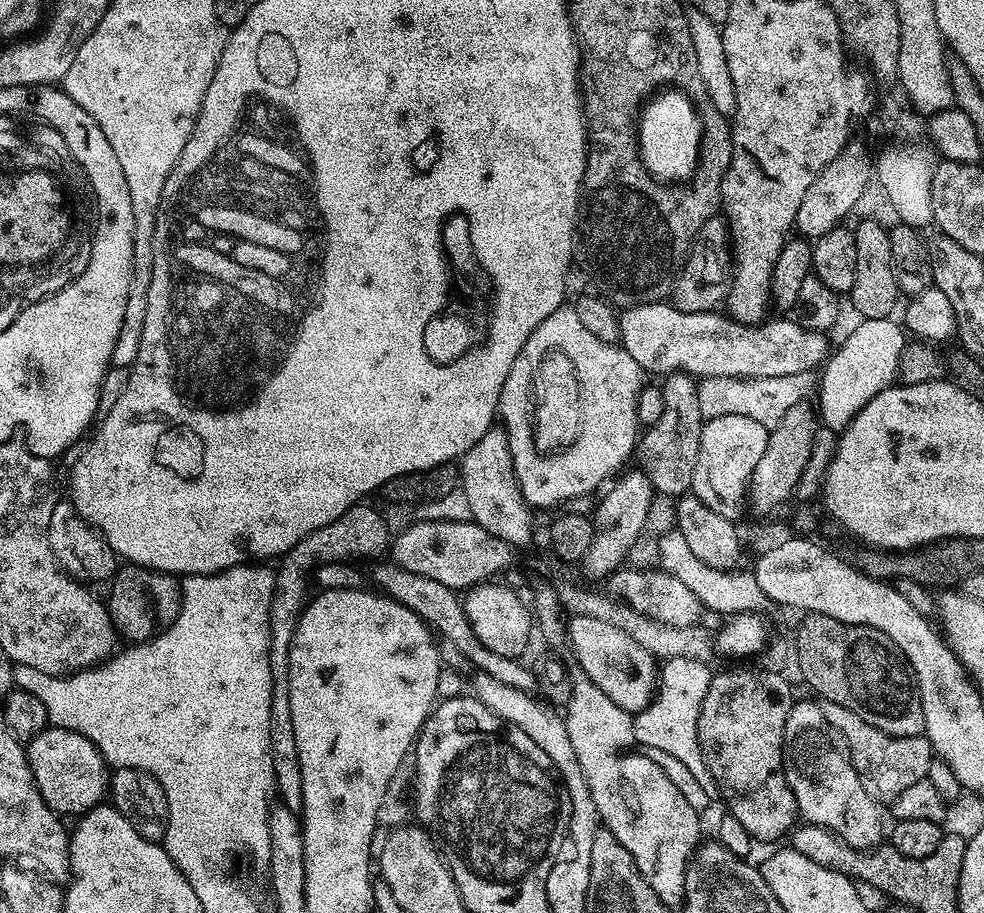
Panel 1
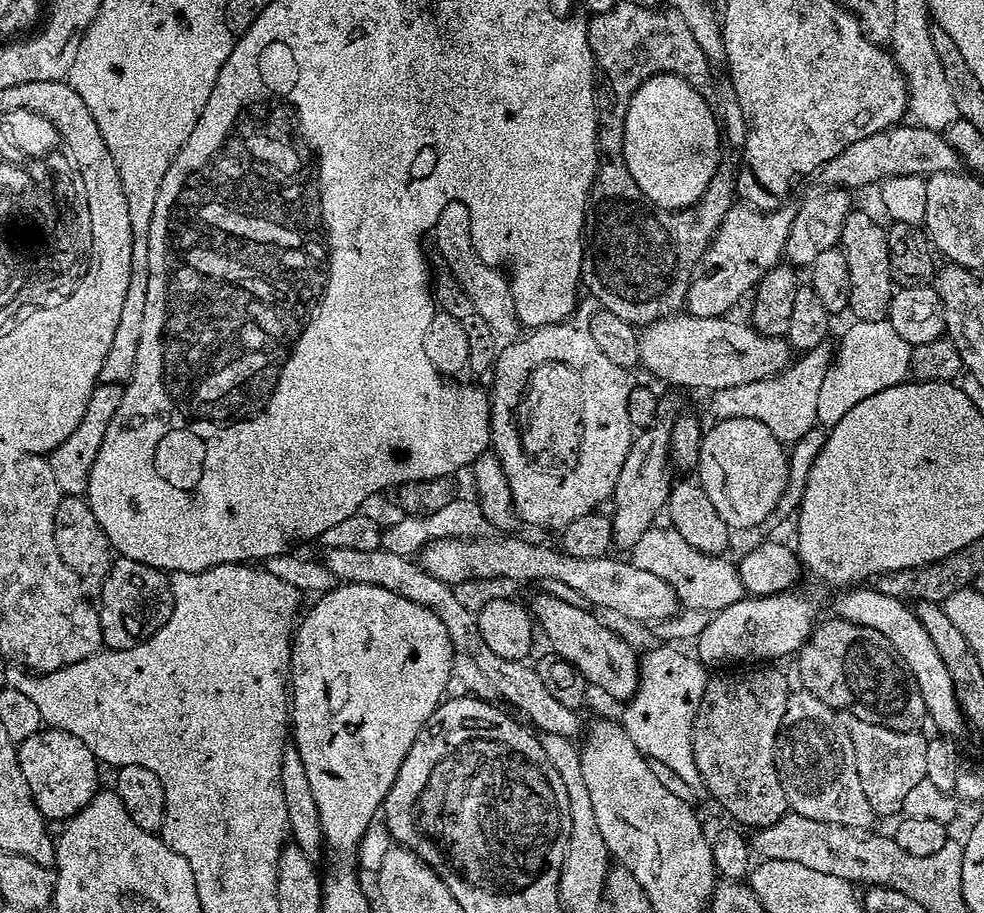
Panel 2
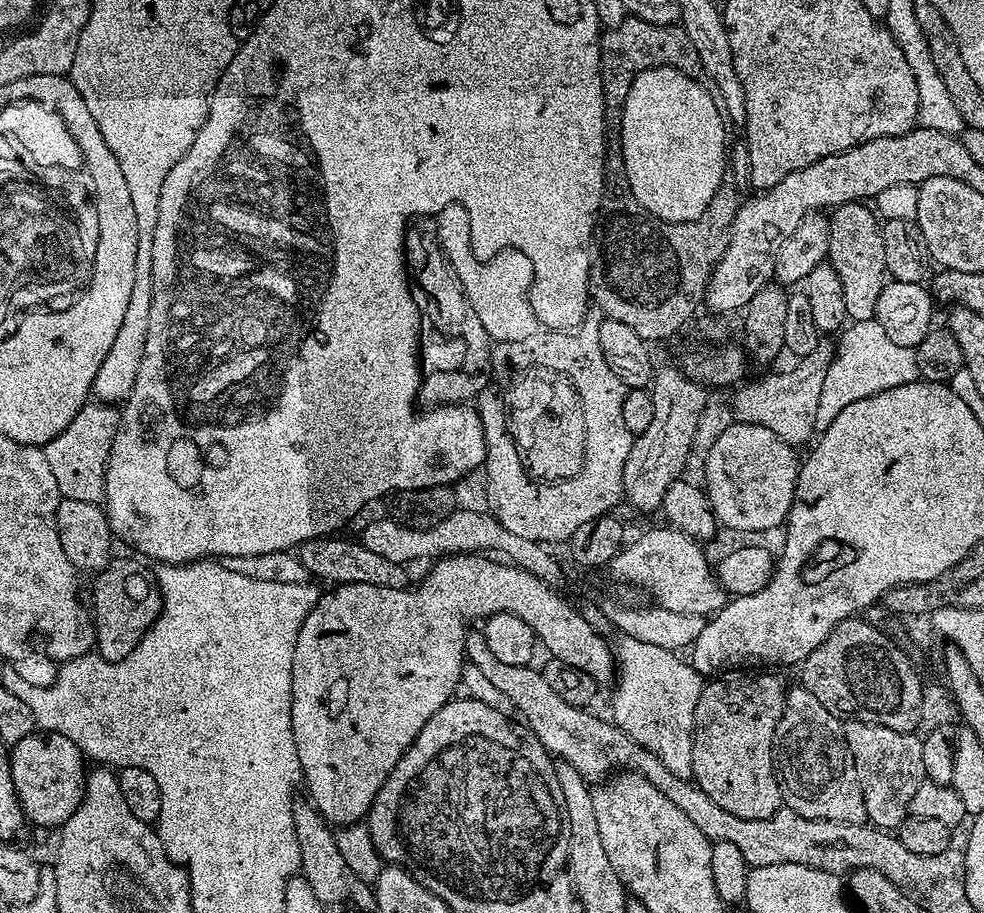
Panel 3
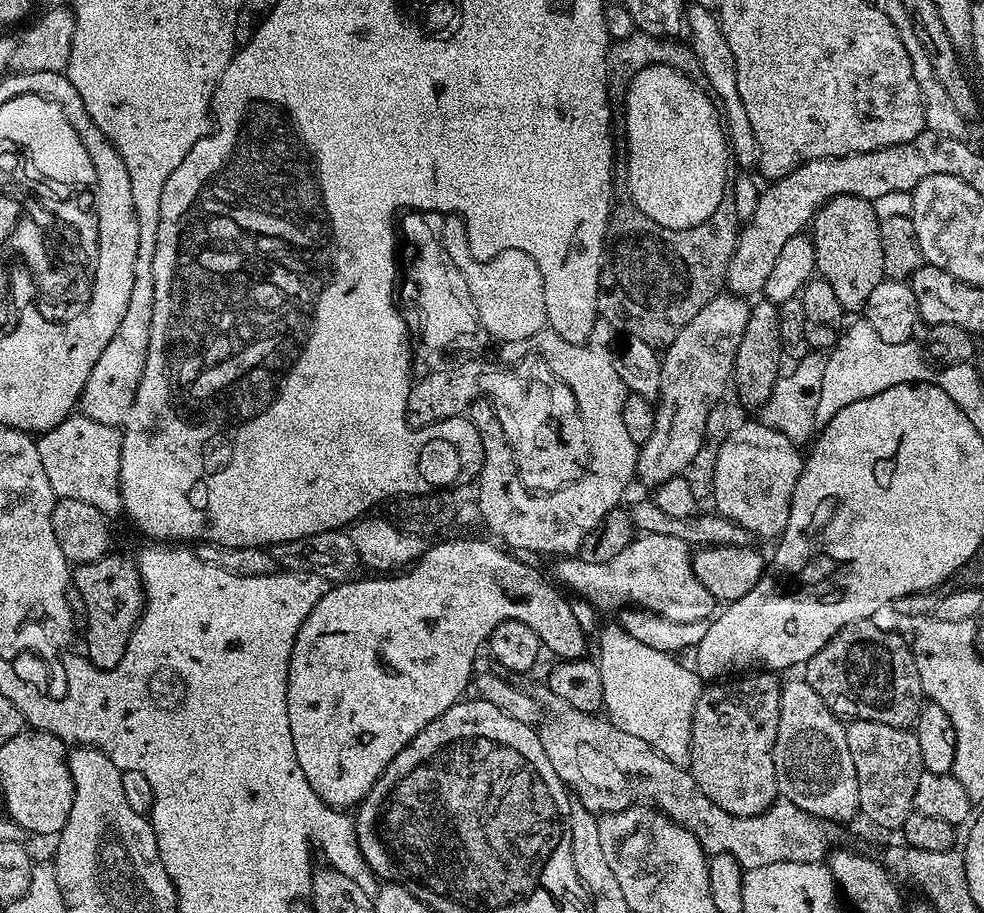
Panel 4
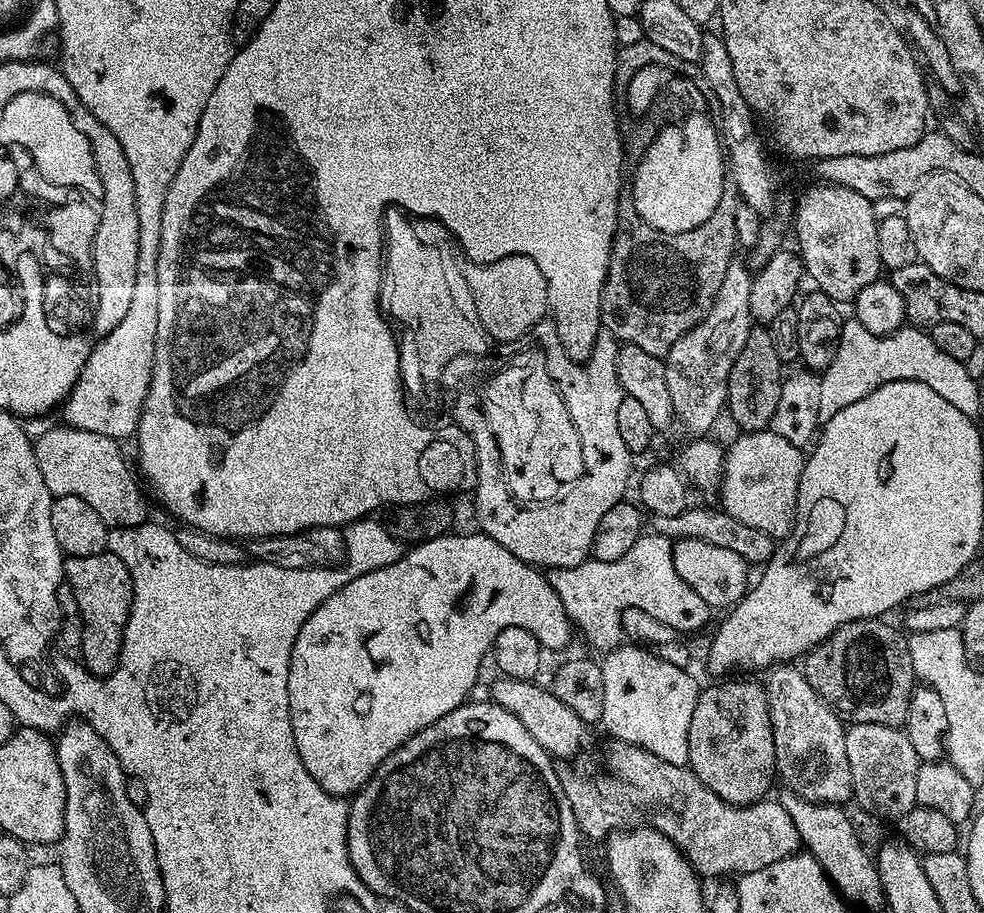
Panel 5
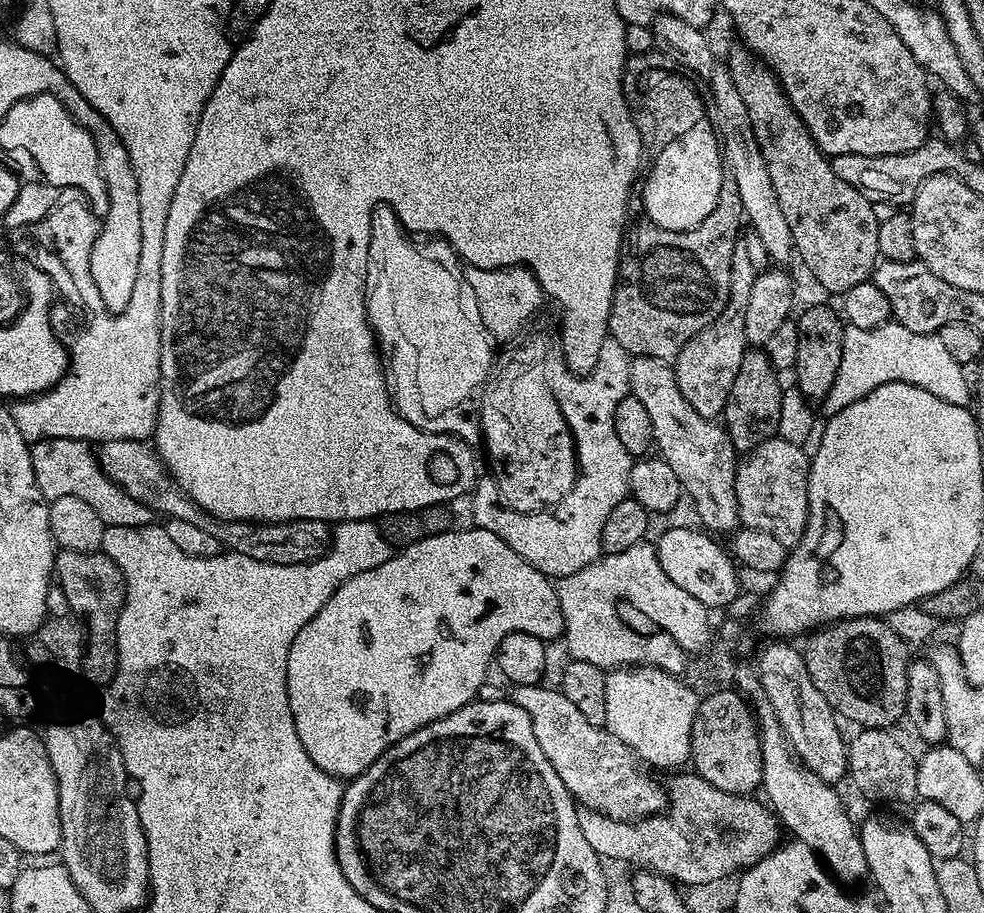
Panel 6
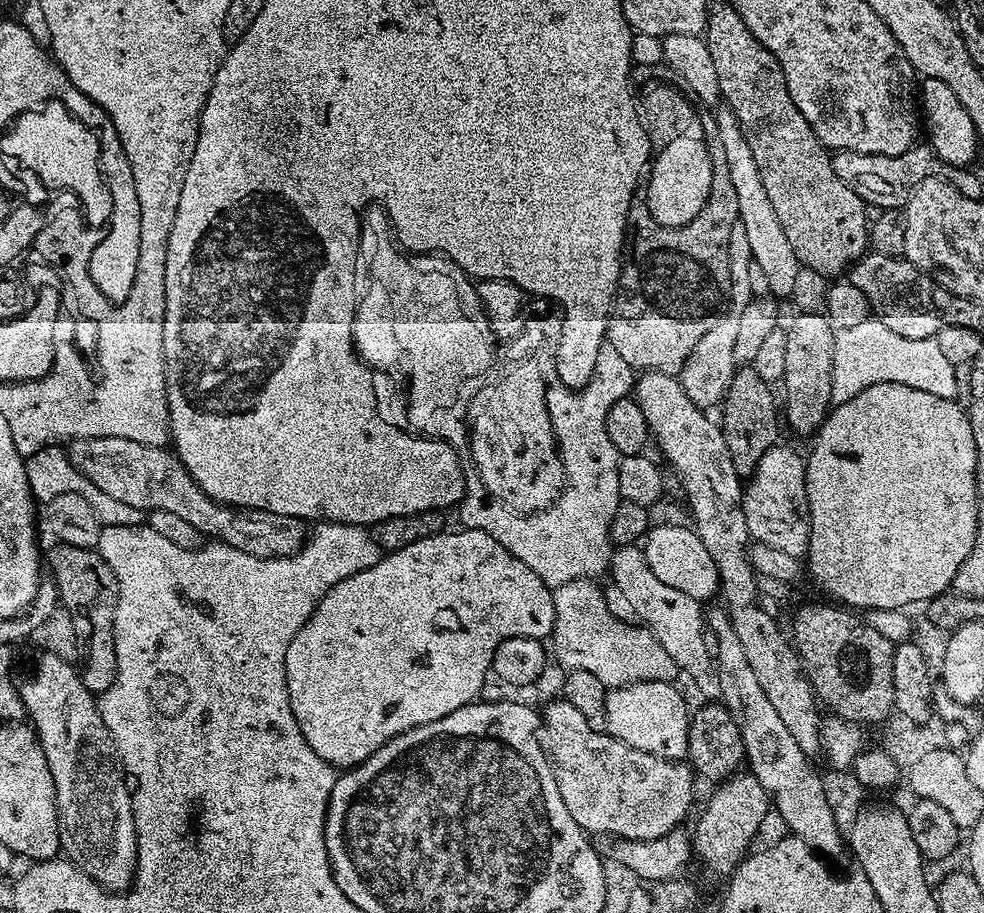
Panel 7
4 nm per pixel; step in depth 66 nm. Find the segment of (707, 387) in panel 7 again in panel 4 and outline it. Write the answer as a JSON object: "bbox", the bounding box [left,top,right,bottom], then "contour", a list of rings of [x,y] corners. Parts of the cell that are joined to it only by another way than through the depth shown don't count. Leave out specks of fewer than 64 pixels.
{"bbox":[636,294,750,490],"contour":[[[721,294],[715,296],[686,326],[682,326],[678,338],[670,342],[663,349],[660,362],[660,394],[654,401],[656,409],[656,421],[654,422],[654,434],[642,445],[639,445],[636,453],[636,475],[637,481],[655,490],[662,482],[666,482],[675,476],[685,475],[688,467],[696,460],[696,455],[704,448],[704,435],[708,432],[708,419],[716,408],[716,403],[724,396],[724,391],[729,391],[732,379],[732,367],[734,358],[738,354],[738,342],[742,342],[742,334],[746,334],[746,322],[748,321],[748,309],[750,307],[747,299],[735,294]]]}

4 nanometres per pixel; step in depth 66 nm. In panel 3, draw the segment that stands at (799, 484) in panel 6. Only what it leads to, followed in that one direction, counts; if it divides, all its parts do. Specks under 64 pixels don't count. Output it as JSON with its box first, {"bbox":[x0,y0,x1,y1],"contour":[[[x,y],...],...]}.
{"bbox":[703,422,800,532],"contour":[[[732,422],[716,436],[716,441],[708,448],[708,457],[704,460],[703,487],[708,494],[708,501],[717,521],[736,532],[768,532],[785,523],[788,511],[792,508],[792,500],[796,497],[796,479],[800,473],[797,449],[787,444],[774,430],[766,430],[766,426],[754,426]]]}

